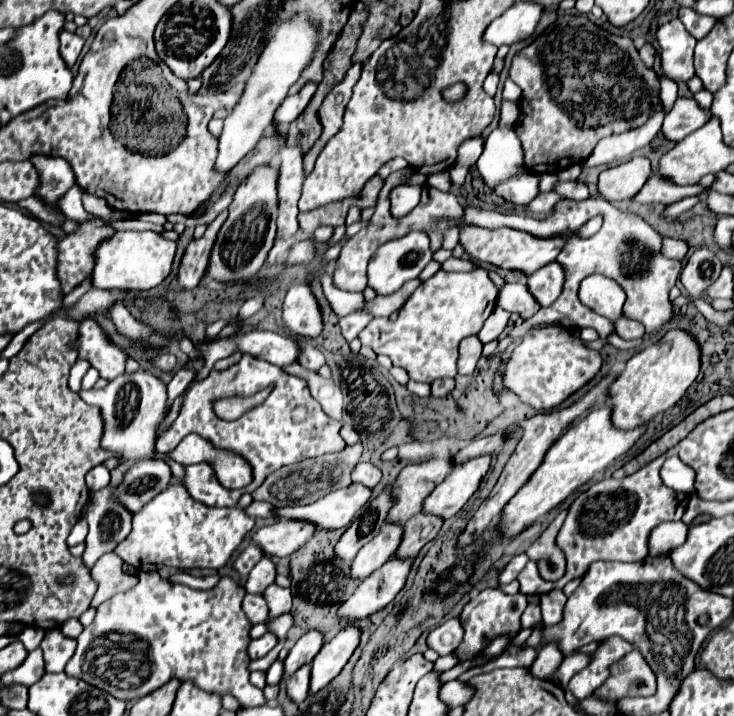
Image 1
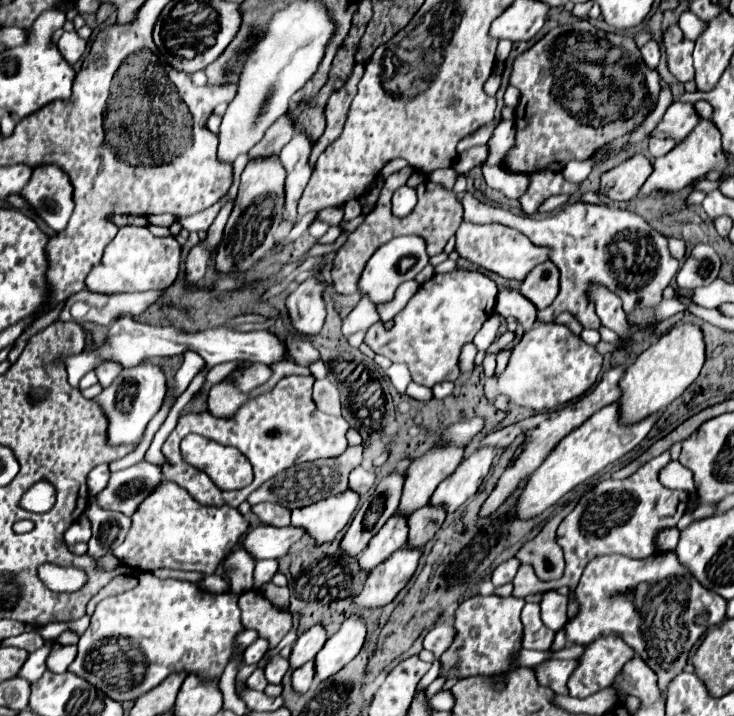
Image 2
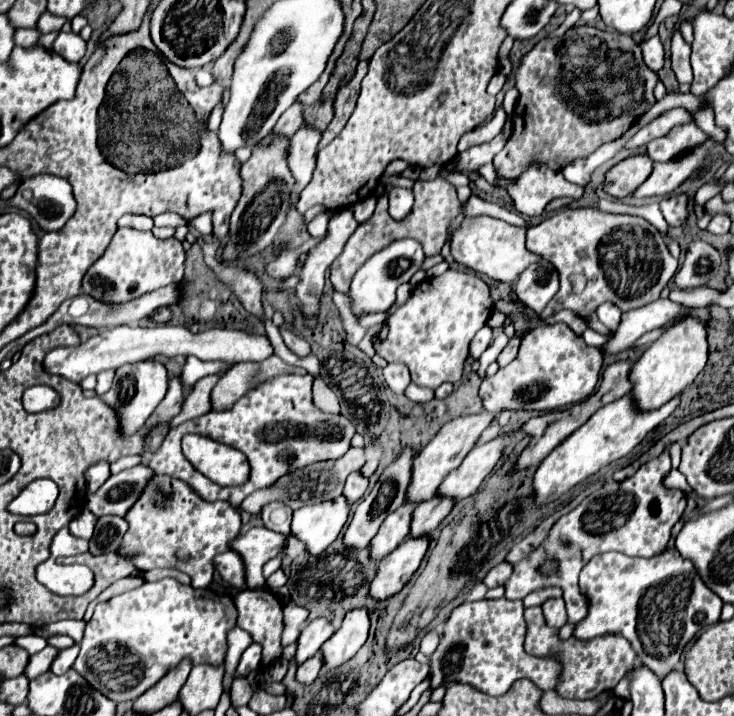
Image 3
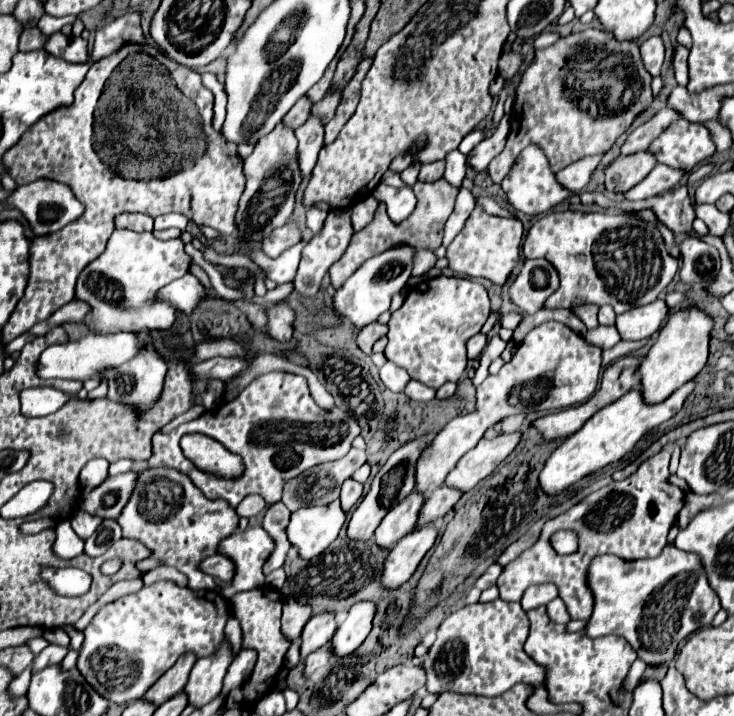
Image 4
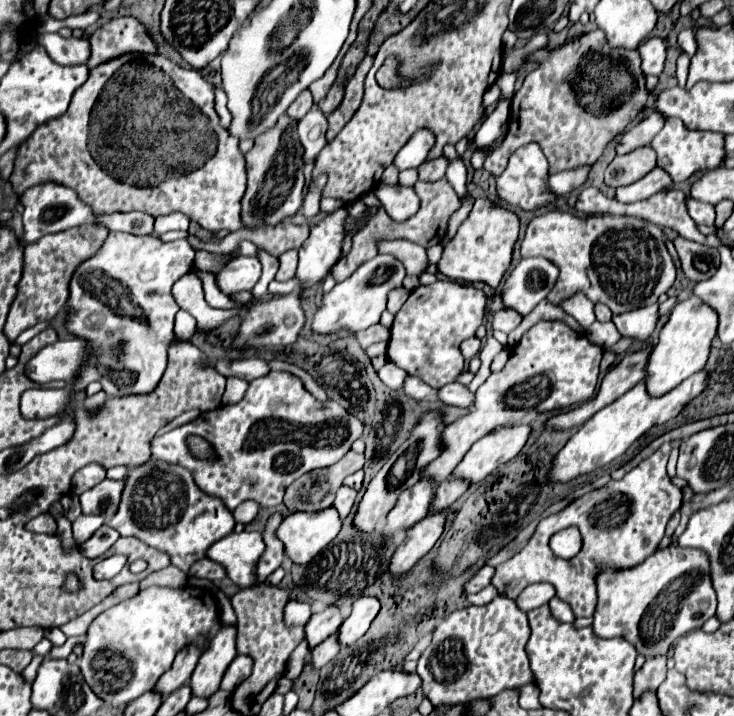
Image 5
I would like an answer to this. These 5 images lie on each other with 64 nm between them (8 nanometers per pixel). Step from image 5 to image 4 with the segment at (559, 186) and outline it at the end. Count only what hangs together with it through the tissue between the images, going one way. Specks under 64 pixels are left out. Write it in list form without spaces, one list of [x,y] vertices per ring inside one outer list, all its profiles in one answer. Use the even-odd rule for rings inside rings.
[[[604,154],[584,156],[584,158],[572,162],[570,166],[566,166],[564,170],[560,170],[560,172],[556,174],[556,178],[558,178],[558,182],[560,182],[564,188],[568,188],[568,190],[572,190],[572,192],[580,192],[580,190],[584,190],[586,184],[590,182],[592,172],[594,172],[596,166],[602,162],[602,158],[604,158]]]

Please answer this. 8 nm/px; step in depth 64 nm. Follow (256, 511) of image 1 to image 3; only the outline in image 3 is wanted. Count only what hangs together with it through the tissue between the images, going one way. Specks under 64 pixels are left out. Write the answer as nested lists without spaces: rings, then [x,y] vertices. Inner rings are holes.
[[[272,502],[272,504],[266,504],[260,510],[260,516],[262,516],[262,521],[266,528],[285,534],[289,538],[292,508],[284,506],[280,502]]]

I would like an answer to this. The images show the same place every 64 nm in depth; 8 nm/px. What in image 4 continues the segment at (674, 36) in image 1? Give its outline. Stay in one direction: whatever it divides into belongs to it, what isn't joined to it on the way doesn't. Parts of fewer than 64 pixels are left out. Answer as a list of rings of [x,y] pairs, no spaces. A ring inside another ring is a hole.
[[[676,44],[674,50],[674,72],[676,72],[676,80],[680,86],[688,84],[688,48],[684,48],[682,44]]]

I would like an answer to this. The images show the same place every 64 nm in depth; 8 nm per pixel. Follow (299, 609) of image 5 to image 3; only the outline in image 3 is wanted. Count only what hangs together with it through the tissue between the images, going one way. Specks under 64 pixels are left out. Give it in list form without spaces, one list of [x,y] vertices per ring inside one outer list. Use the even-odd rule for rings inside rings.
[[[286,602],[286,606],[284,606],[286,628],[284,628],[284,634],[282,634],[282,646],[294,644],[298,640],[300,628],[306,622],[306,618],[308,618],[308,610],[306,608],[296,606],[294,602]]]

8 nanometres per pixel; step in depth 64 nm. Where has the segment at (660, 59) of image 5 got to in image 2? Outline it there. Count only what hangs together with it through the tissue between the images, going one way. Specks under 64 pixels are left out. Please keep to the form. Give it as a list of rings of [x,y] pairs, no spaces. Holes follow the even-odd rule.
[[[650,40],[648,44],[644,44],[640,48],[640,52],[642,52],[642,58],[644,58],[646,66],[654,70],[658,66],[658,60],[660,60],[660,46],[654,40]]]

